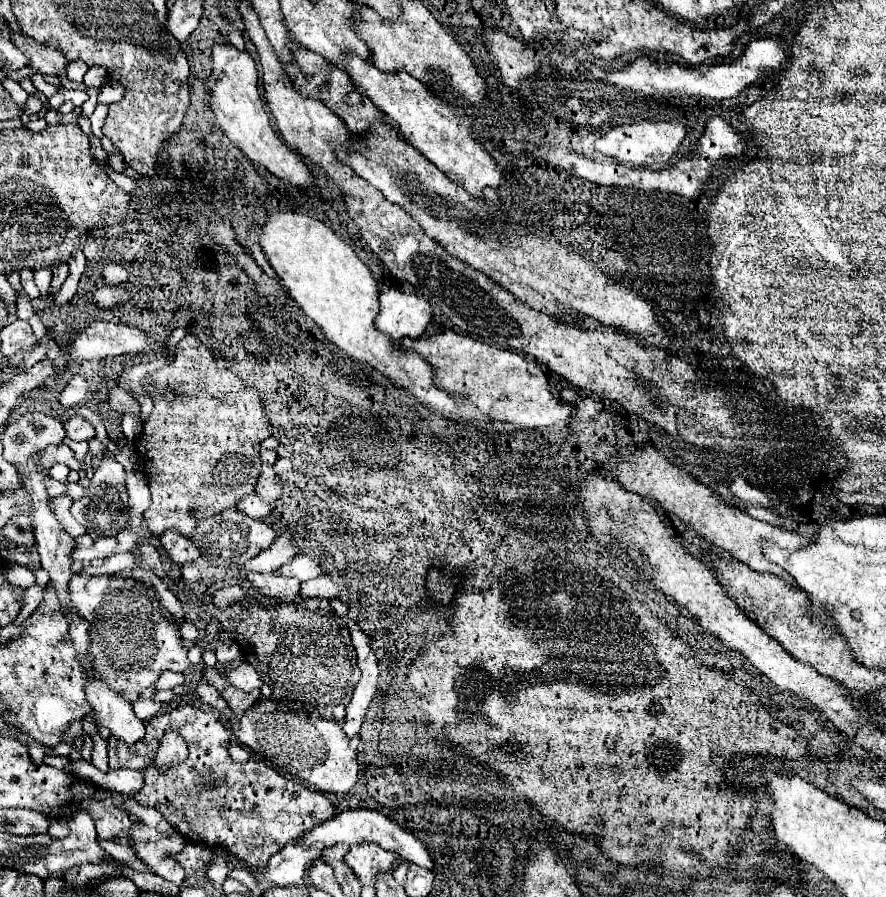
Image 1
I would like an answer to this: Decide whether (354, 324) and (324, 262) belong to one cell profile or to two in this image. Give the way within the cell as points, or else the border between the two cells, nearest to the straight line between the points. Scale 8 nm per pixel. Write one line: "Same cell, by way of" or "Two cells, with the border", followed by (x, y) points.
Same cell, by way of (350, 323)

